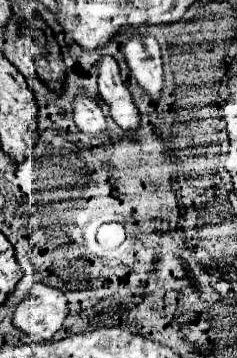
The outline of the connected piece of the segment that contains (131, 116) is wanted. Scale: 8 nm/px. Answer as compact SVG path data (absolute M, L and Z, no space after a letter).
M102 57L98 61L98 93L110 107L112 119L122 129L136 129L140 125L138 109L132 103L130 91L120 79L120 69L114 57Z

